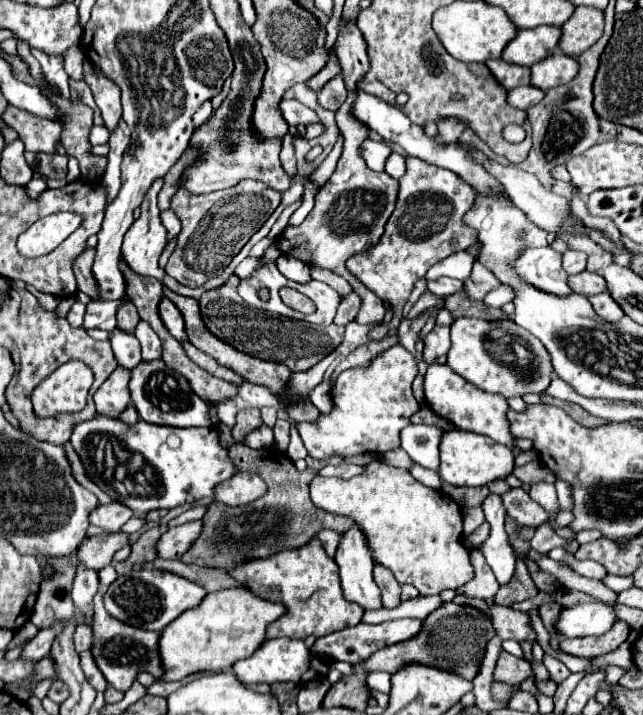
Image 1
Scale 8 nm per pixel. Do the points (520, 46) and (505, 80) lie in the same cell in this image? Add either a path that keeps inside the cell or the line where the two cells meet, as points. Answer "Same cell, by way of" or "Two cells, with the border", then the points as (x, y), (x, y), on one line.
Two cells, with the border (501, 59), (508, 61), (510, 64), (531, 67)

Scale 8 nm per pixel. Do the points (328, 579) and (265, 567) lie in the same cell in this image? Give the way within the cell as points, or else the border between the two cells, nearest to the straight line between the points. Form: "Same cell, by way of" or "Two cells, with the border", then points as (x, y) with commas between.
Same cell, by way of (313, 583)

